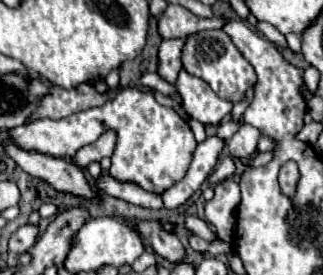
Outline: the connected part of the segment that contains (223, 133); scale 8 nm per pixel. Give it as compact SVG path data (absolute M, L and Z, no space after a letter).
M222 121L220 125L218 125L218 129L216 129L216 135L220 137L220 139L224 139L224 141L228 141L234 133L236 133L236 129L240 127L240 123L236 123L236 121Z

